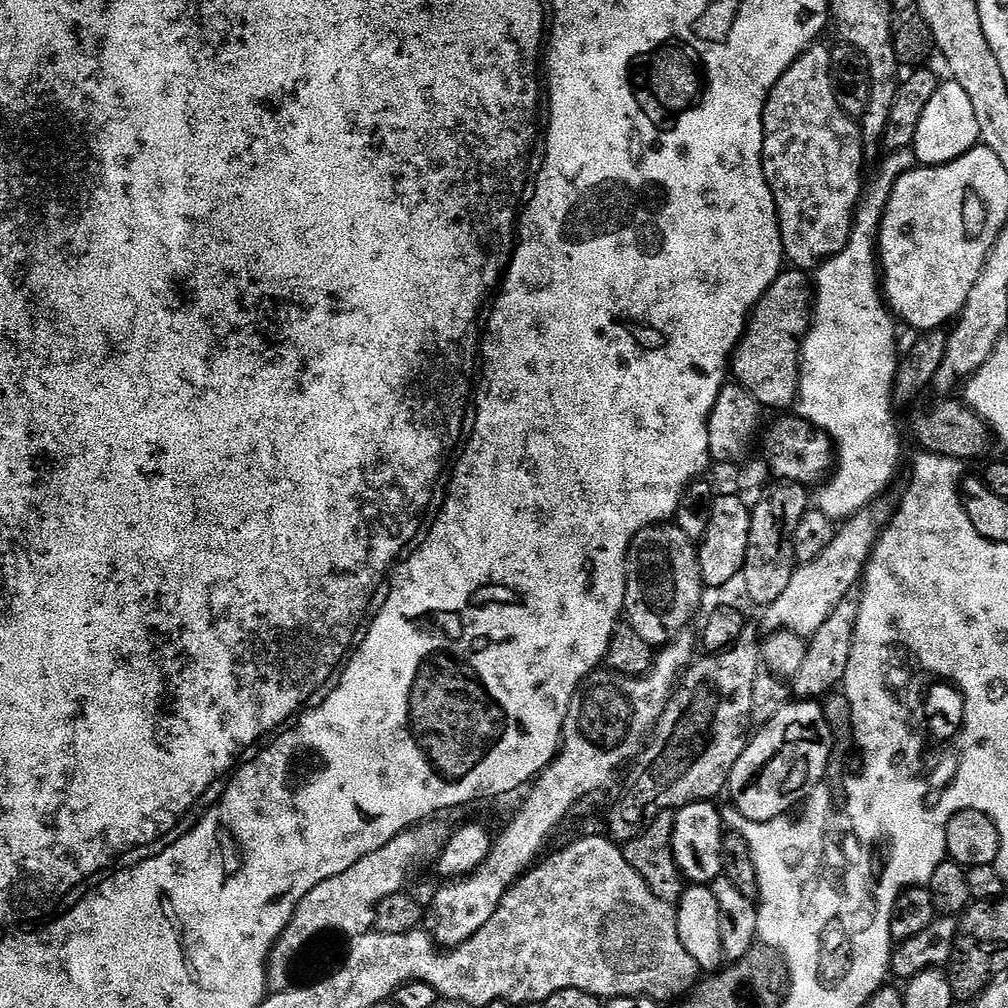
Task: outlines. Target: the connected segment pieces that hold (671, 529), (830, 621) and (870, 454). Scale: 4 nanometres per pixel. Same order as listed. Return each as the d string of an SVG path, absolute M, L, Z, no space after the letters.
M661 522L643 528L628 547L628 563L626 565L626 594L624 595L623 615L627 627L642 638L654 650L665 644L671 644L674 637L689 627L688 623L696 616L700 608L700 599L706 595L704 579L700 573L700 557L697 545L674 522Z
M850 594L834 606L834 614L818 626L818 630L807 641L808 653L806 659L802 661L802 670L792 683L792 696L796 700L819 701L821 698L837 691L841 687L844 675L848 672L848 667L854 664L854 641L856 638L856 619L860 609L859 599Z
M912 148L888 152L879 161L880 169L873 176L871 173L867 177L846 250L825 260L814 272L812 319L798 348L800 383L796 385L794 412L804 418L809 415L808 408L816 408L816 427L824 429L832 437L836 462L828 479L819 485L817 492L820 493L817 496L815 493L814 504L834 522L843 522L855 512L881 499L885 495L884 491L891 486L896 476L896 467L900 464L900 436L892 429L892 383L896 377L896 368L900 365L900 356L896 352L897 321L882 295L882 276L878 271L878 237L880 219L884 217L898 178L911 172L917 164L916 153Z

